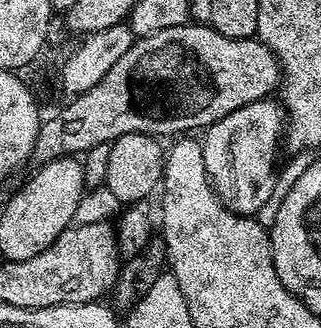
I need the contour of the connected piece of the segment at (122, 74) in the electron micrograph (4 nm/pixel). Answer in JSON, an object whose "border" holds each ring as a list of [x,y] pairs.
{"border":[[[190,24],[188,26],[180,26],[179,28],[163,28],[163,32],[155,32],[146,38],[136,39],[130,50],[125,52],[124,55],[112,65],[111,70],[107,72],[93,88],[69,100],[69,103],[67,103],[58,114],[53,114],[50,118],[46,117],[41,123],[41,131],[37,134],[31,158],[34,163],[37,161],[37,164],[44,164],[46,162],[53,162],[56,158],[77,156],[93,148],[95,145],[103,144],[104,142],[111,143],[124,134],[151,134],[154,136],[173,134],[172,136],[181,136],[186,132],[197,132],[193,130],[199,129],[198,131],[200,131],[202,128],[208,128],[211,124],[223,120],[223,116],[227,116],[247,104],[268,99],[270,95],[272,95],[269,93],[271,93],[272,90],[274,93],[274,91],[278,89],[280,80],[281,66],[278,64],[276,56],[256,37],[229,39],[227,36],[221,35],[209,24],[204,24],[204,26]]]}

